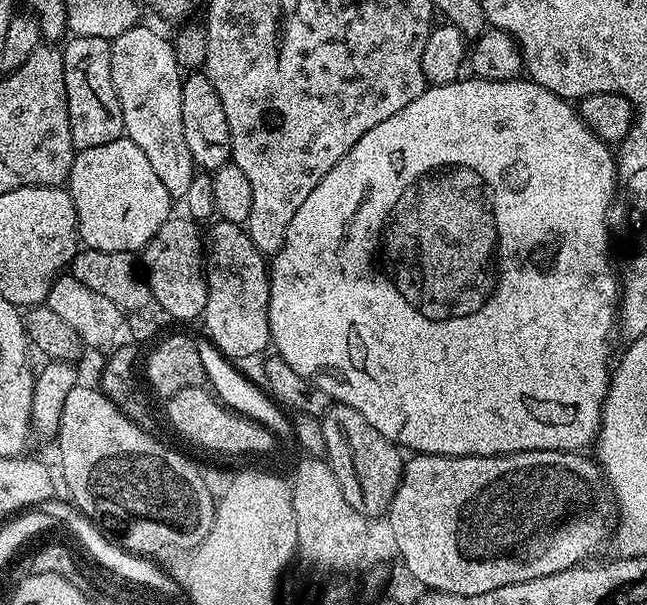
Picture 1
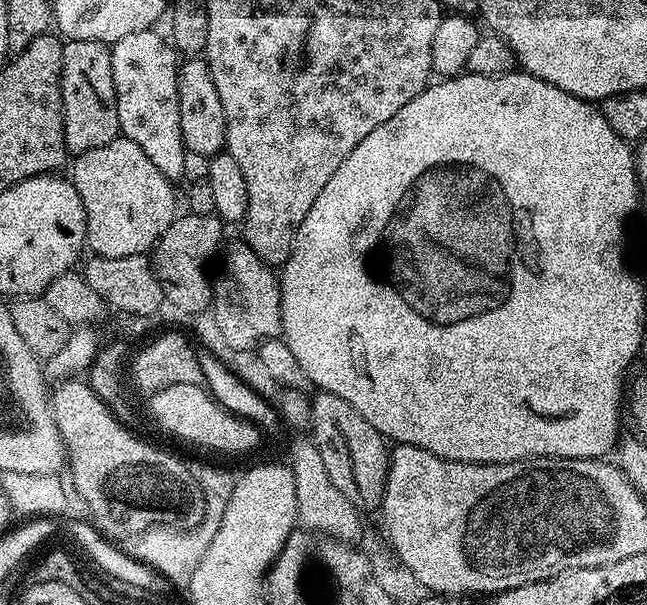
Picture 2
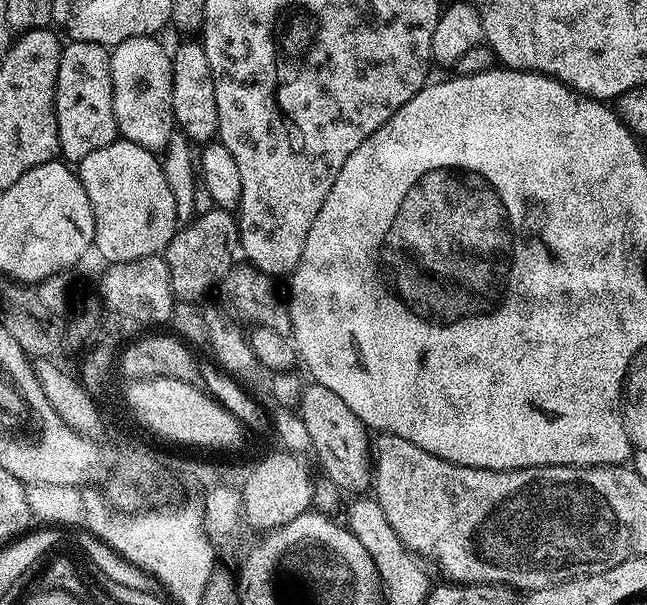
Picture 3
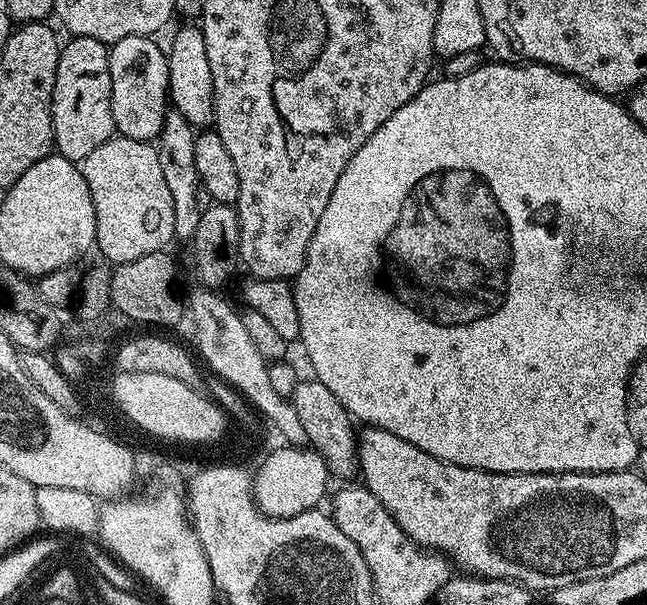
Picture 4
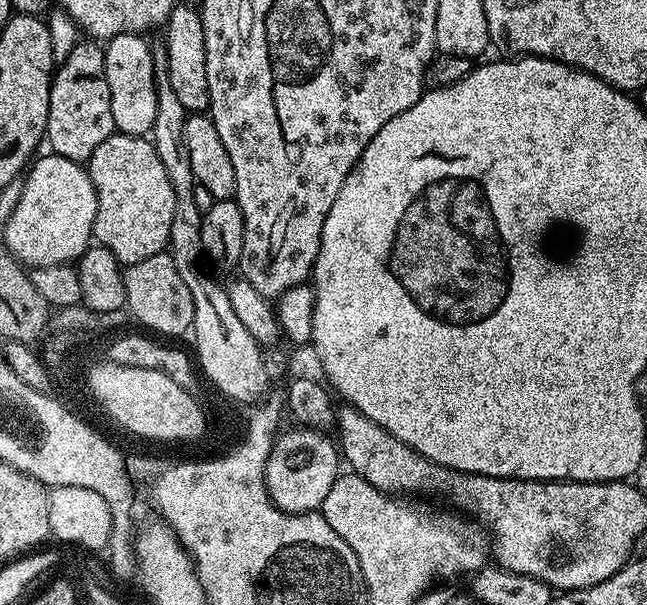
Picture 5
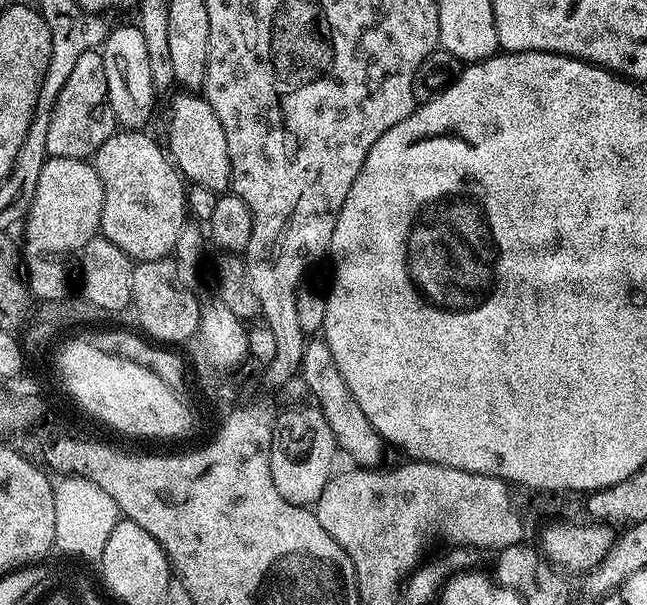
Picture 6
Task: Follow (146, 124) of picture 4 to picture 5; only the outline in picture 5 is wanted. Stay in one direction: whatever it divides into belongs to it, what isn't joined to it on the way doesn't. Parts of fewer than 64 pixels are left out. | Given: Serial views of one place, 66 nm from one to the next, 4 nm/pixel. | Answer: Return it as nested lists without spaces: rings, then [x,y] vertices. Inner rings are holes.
[[[131,32],[107,41],[104,48],[106,82],[110,86],[110,114],[114,114],[116,132],[125,136],[147,137],[151,133],[158,109],[158,94],[155,93],[154,60],[151,57],[152,44],[144,41],[143,35]]]

